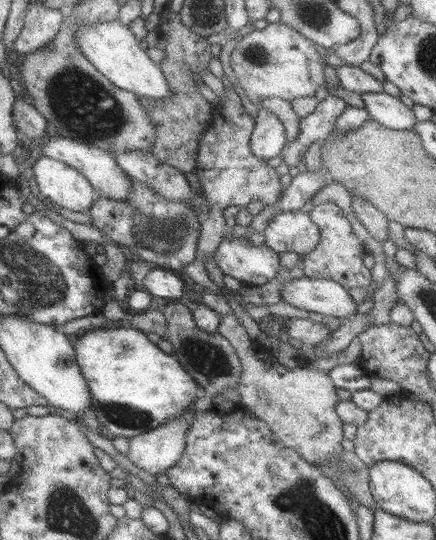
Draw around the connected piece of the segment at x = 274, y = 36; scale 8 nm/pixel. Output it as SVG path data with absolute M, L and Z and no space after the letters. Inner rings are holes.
M279 21L241 35L231 54L230 63L240 87L257 108L259 101L267 97L286 101L312 97L318 87L327 86L322 74L324 64L312 42Z

